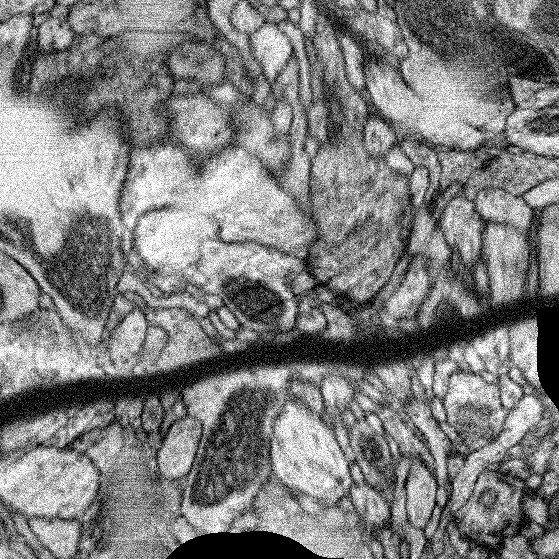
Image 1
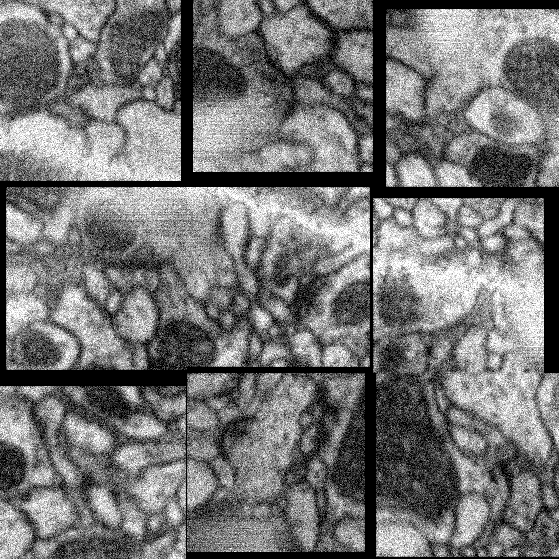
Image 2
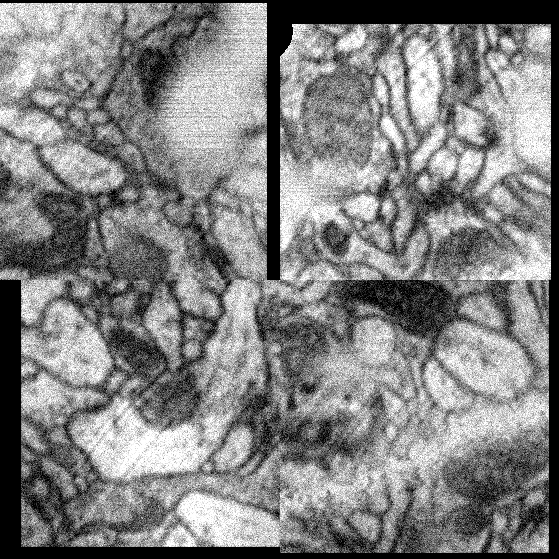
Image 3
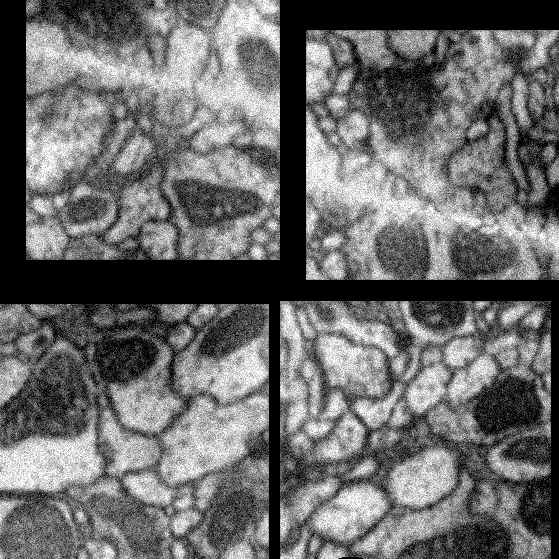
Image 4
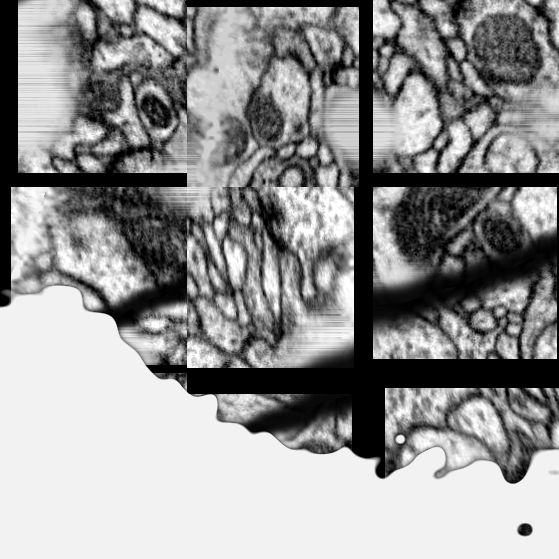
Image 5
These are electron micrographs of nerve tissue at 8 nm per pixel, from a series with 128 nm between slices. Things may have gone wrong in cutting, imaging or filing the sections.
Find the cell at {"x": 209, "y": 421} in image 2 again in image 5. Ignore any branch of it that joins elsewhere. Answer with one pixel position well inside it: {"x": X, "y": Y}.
{"x": 482, "y": 321}

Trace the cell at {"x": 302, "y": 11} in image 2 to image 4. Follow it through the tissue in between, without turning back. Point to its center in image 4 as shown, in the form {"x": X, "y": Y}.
{"x": 349, "y": 515}

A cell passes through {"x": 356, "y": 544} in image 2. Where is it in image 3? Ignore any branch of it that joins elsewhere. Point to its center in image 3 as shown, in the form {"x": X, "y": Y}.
{"x": 426, "y": 81}

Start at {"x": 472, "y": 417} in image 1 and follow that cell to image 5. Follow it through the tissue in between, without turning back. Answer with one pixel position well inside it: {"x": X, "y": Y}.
{"x": 550, "y": 82}

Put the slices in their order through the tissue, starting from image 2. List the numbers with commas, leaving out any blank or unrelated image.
2, 4, 1, 5, 3

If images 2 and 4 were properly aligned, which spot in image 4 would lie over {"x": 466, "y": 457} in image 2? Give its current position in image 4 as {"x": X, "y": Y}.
{"x": 468, "y": 114}

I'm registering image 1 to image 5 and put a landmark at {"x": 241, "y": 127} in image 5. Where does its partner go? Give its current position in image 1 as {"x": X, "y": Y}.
{"x": 243, "y": 451}

